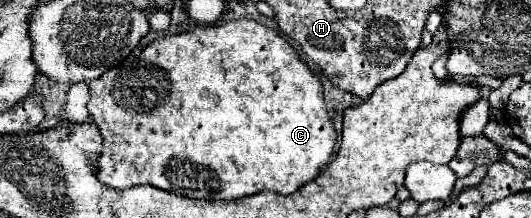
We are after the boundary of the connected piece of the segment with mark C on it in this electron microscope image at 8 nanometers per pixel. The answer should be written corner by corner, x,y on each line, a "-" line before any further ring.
244,17
244,19
222,23
222,25
200,25
188,33
160,37
154,43
150,43
146,49
142,49
138,55
124,59
120,65
116,65
116,69
108,69
108,73
100,75
88,85
90,85
88,113
102,135
100,155
90,159
96,165
96,177
104,185
110,185
114,189
128,189
128,187
150,183
174,195
184,195
190,199
222,199
222,201
250,197
260,191
276,191
282,195
290,195
302,185
306,185
308,181
316,179
320,173
320,167
324,167
330,161
334,151
332,147
334,147
336,131
332,127
330,115
324,105
320,79
300,61
298,53
286,43
282,35
278,35
274,29
262,27
254,19

